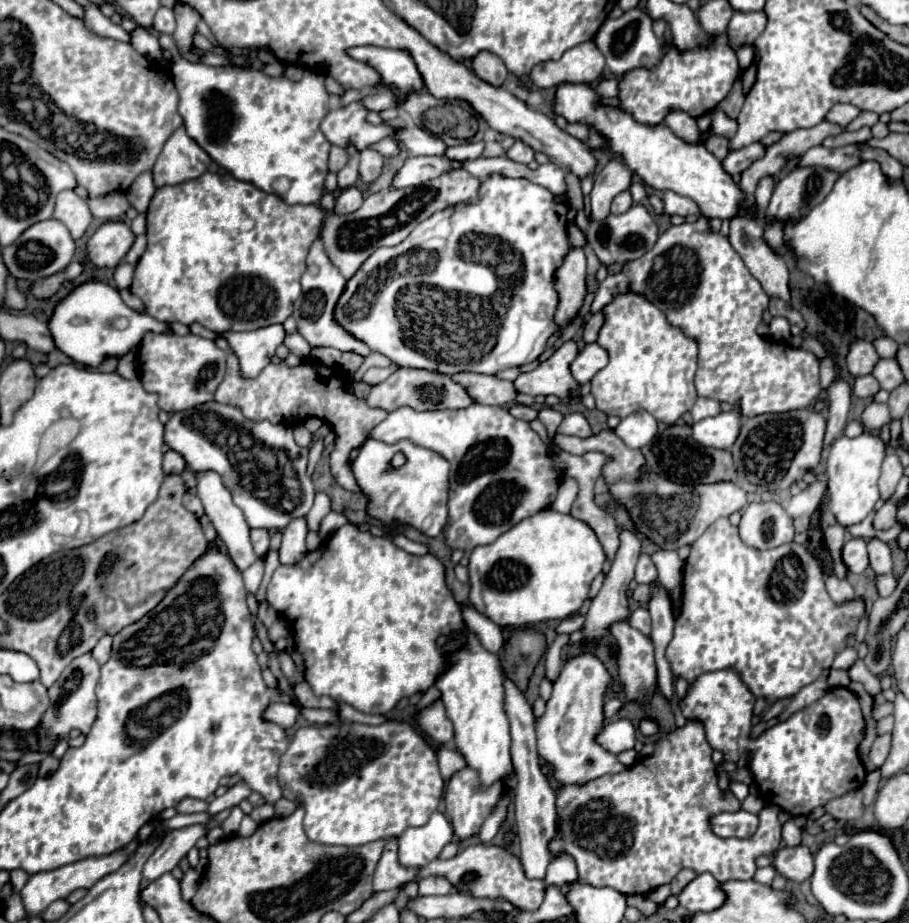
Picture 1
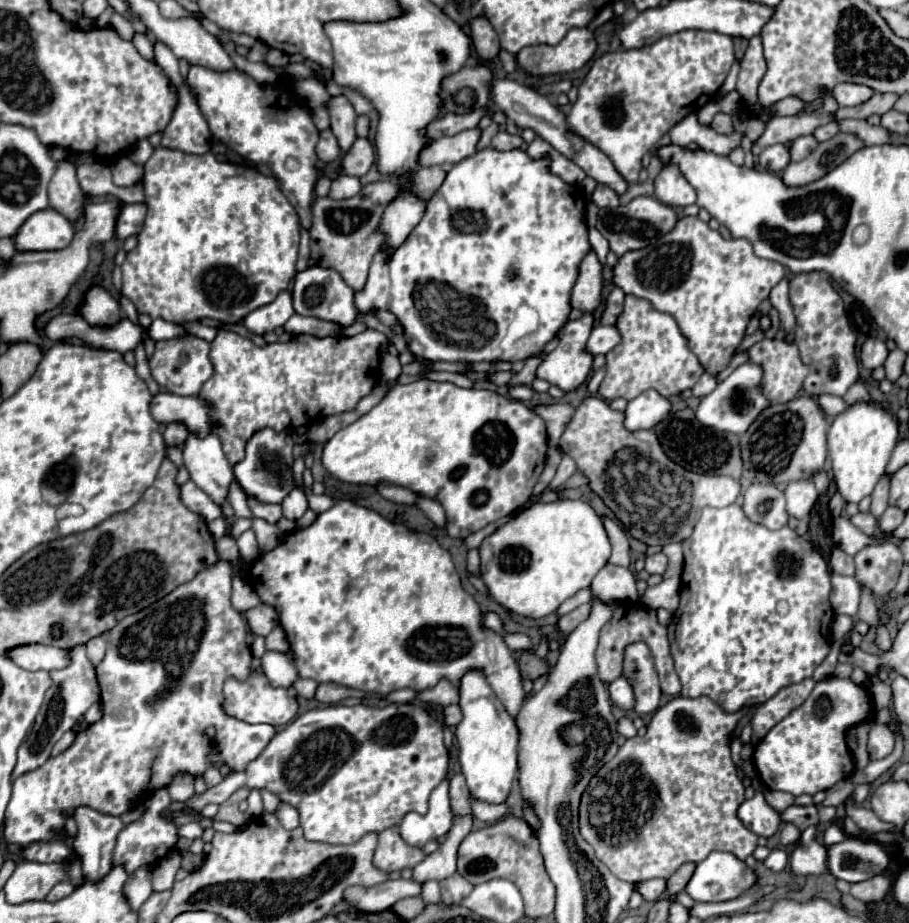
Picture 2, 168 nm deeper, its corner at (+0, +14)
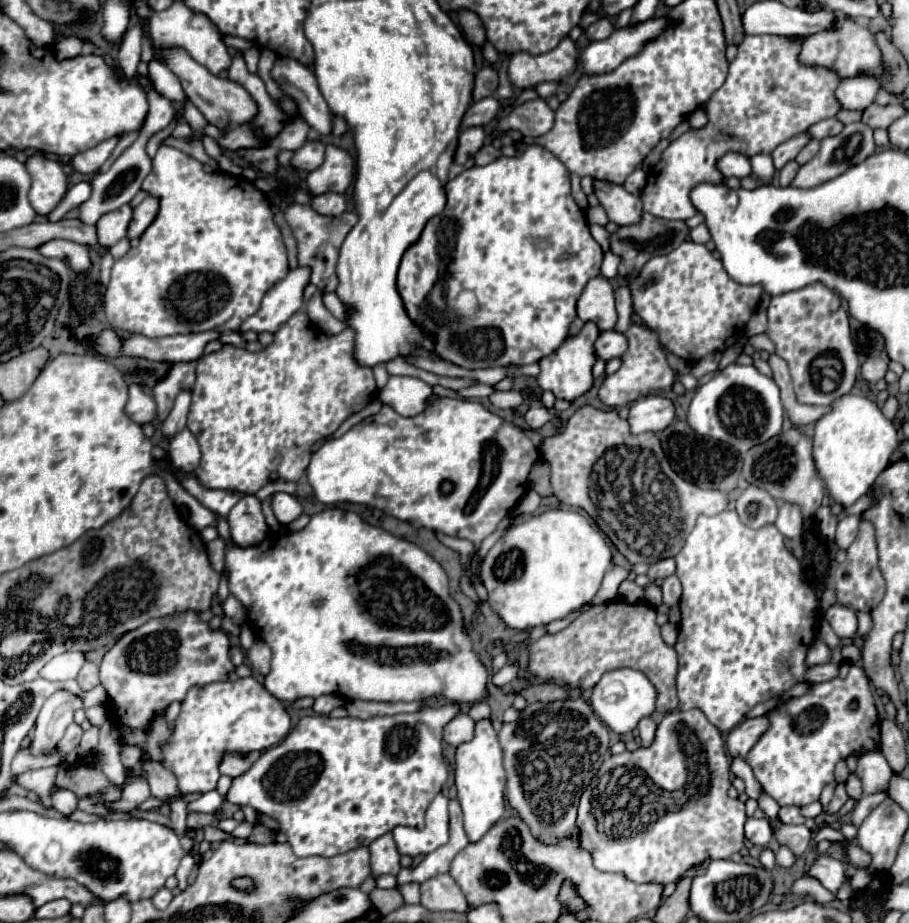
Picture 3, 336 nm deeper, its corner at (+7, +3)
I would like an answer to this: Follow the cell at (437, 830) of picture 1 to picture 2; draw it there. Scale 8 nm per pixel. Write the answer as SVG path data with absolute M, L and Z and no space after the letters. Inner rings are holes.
M443 780L429 796L427 814L407 814L401 822L401 838L409 846L423 848L429 840L445 836L451 828L453 816L449 806L449 782Z

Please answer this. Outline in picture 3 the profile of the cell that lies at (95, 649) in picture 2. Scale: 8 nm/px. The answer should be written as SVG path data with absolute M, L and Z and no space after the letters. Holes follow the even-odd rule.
M86 661L84 667L80 669L76 681L78 681L78 685L80 685L82 691L94 689L94 687L100 683L100 679L98 679L98 667L96 667L92 661Z

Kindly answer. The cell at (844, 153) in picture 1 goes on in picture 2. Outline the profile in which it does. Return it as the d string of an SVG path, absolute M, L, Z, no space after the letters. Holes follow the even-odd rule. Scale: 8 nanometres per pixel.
M813 134L809 136L803 136L803 138L797 138L791 146L791 160L793 162L799 162L803 158L807 158L807 154L811 154L811 150L815 150L819 146L819 142L815 140Z

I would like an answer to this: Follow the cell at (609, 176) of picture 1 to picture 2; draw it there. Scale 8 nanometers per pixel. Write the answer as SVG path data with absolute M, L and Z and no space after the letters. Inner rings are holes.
M683 30L643 48L607 52L605 56L595 60L593 68L579 86L579 96L571 106L567 124L575 134L583 136L599 150L603 150L613 162L615 170L619 170L619 174L629 184L633 184L635 180L639 180L643 154L649 152L657 144L657 140L667 134L671 126L675 126L683 116L701 110L715 96L715 92L725 82L733 62L733 38L705 30Z

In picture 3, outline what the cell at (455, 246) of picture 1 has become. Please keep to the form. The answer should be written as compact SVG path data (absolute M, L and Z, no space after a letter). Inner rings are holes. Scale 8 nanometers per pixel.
M530 145L520 157L498 157L490 165L466 169L456 179L448 181L446 195L448 195L448 203L446 203L444 215L432 217L426 223L420 239L402 257L402 265L400 265L400 271L398 271L398 291L400 291L402 299L404 299L404 305L406 305L406 311L408 311L410 319L416 321L426 333L434 335L434 341L436 341L434 355L436 357L440 357L444 361L450 361L450 363L454 363L458 367L464 367L464 369L502 367L502 365L510 365L510 363L518 367L518 365L528 365L528 363L540 361L542 357L546 357L548 353L552 353L554 349L558 349L560 343L568 337L568 327L576 319L576 301L578 301L580 293L584 291L586 283L590 279L594 279L594 277L600 275L600 263L602 263L602 257L604 257L602 247L590 235L590 227L588 227L584 211L576 205L576 201L572 197L570 171L548 149L544 149L540 145ZM462 289L470 289L478 297L480 311L476 315L476 321L460 319L452 311L452 303L456 299L456 293L462 291Z

